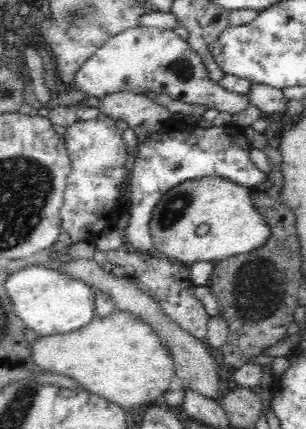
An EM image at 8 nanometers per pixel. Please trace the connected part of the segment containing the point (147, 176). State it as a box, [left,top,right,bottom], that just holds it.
[123,117,265,259]

